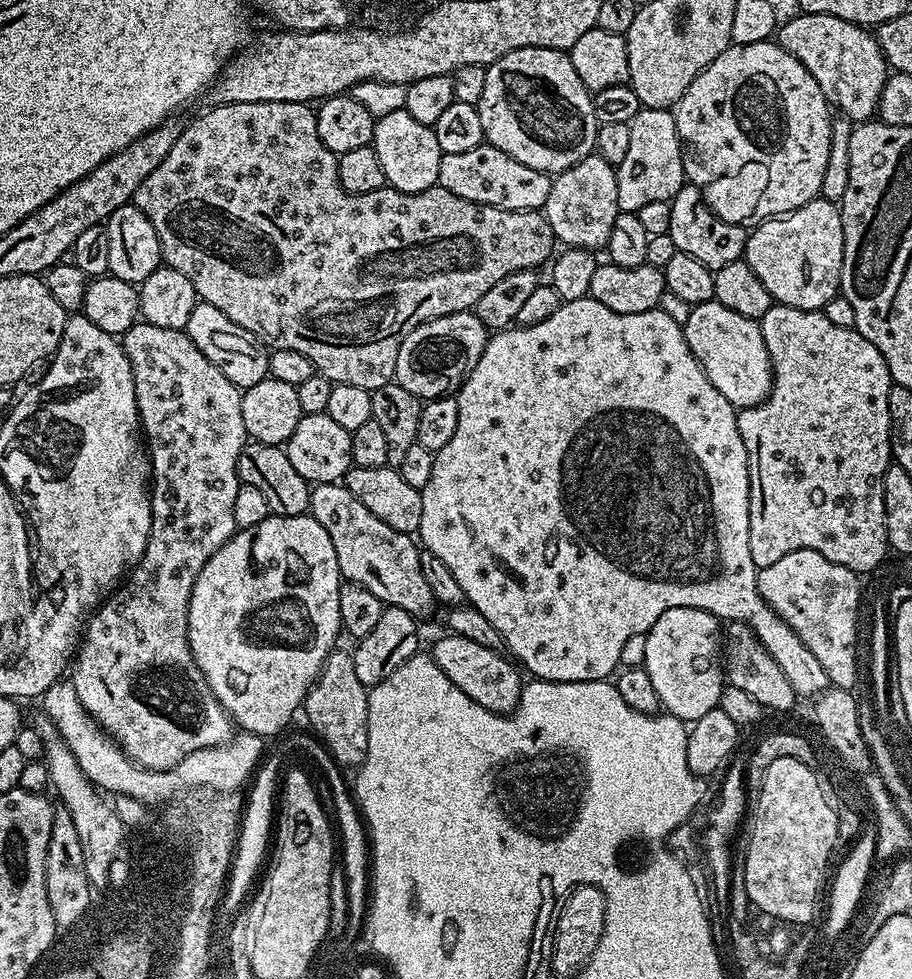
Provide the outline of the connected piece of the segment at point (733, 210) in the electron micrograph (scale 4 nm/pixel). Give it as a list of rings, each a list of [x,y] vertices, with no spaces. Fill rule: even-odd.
[[[771,39],[753,44],[732,44],[710,66],[706,66],[694,78],[692,85],[682,94],[682,98],[674,106],[676,118],[676,129],[680,135],[680,147],[684,150],[684,175],[691,183],[700,189],[704,196],[704,201],[708,208],[718,218],[722,218],[731,224],[742,224],[745,226],[755,226],[762,220],[771,220],[778,216],[786,216],[788,213],[806,206],[812,200],[820,196],[822,186],[822,174],[826,174],[826,162],[830,158],[830,142],[832,141],[832,121],[833,113],[830,111],[828,99],[822,94],[818,82],[798,62],[798,58],[791,56],[785,48]]]

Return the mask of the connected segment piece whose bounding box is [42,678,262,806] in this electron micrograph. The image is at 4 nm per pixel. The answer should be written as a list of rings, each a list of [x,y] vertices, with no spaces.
[[[71,679],[55,680],[45,690],[42,703],[43,715],[50,717],[54,722],[58,734],[64,739],[66,746],[70,746],[70,754],[78,758],[78,766],[82,766],[86,778],[90,778],[90,782],[95,784],[101,793],[112,792],[111,794],[116,796],[130,796],[146,806],[157,806],[168,801],[174,790],[180,790],[187,784],[213,784],[217,786],[217,792],[235,792],[243,789],[253,779],[254,773],[262,763],[262,737],[253,732],[240,730],[227,744],[219,748],[194,750],[194,754],[182,758],[182,762],[178,762],[173,768],[161,772],[150,770],[135,764],[120,745],[89,716],[82,702],[78,702]]]

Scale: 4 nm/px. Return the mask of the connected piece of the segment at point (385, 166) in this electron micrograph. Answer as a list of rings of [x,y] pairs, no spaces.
[[[399,108],[394,110],[394,114],[386,114],[376,120],[370,147],[374,150],[374,154],[378,154],[378,162],[382,166],[382,174],[387,187],[397,188],[400,192],[421,192],[427,188],[437,187],[436,179],[438,178],[438,166],[442,153],[433,125],[418,122],[418,118],[410,118],[408,112]]]

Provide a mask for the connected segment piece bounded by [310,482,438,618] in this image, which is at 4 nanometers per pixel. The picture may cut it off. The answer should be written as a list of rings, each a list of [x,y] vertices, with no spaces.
[[[343,483],[315,485],[312,488],[310,515],[326,530],[326,534],[330,534],[330,542],[334,542],[334,554],[338,554],[341,577],[347,583],[360,584],[385,606],[401,608],[417,618],[430,615],[432,607],[437,607],[436,595],[432,593],[425,575],[422,574],[421,549],[417,541],[407,532],[399,532],[386,526],[382,518],[374,518],[374,514],[370,514],[370,510],[366,510],[366,506],[362,506],[362,502],[358,502],[358,498],[354,498],[354,494],[350,494]]]

